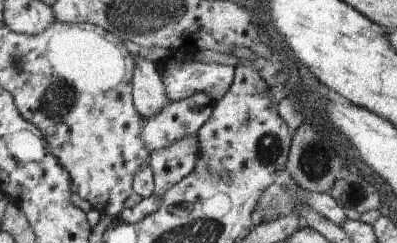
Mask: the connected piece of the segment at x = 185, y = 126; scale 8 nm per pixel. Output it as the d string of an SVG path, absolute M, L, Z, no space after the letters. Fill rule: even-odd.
M197 93L189 99L170 101L165 109L147 113L144 116L145 145L153 152L171 147L185 137L198 137L215 108L214 99L205 93Z

